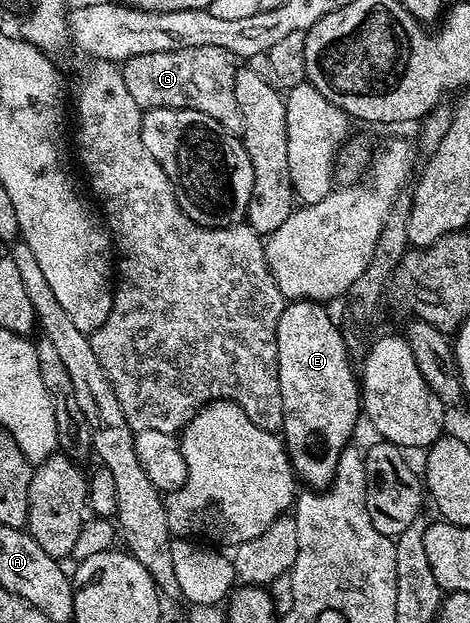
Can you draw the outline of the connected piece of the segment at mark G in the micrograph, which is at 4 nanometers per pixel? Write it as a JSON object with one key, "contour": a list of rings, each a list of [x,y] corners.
{"contour":[[[191,47],[174,53],[146,53],[123,64],[122,74],[130,97],[138,101],[141,109],[150,107],[185,107],[191,111],[214,117],[225,129],[243,128],[238,97],[234,97],[237,60],[226,49],[217,47]]]}

